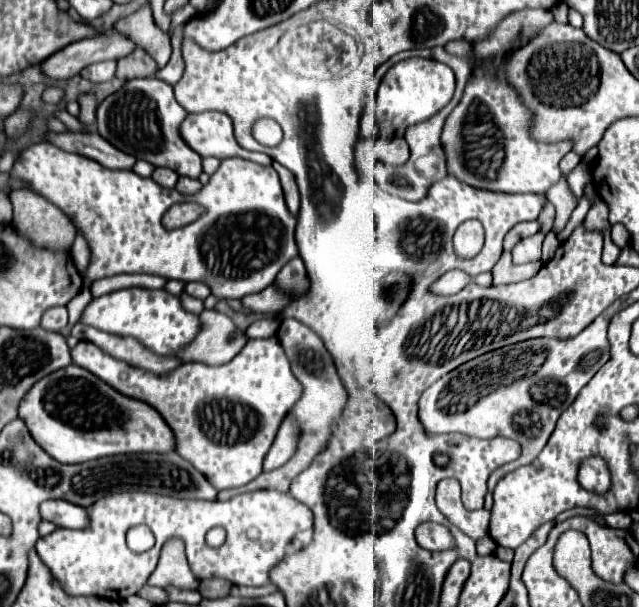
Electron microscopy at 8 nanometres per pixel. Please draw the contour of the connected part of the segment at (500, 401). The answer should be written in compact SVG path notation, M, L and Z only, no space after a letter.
M613 308L605 310L595 322L591 322L581 334L573 338L555 342L547 342L551 338L539 338L539 342L545 342L547 346L547 362L531 378L523 378L519 382L513 382L511 386L501 386L499 390L495 390L495 394L487 394L487 398L479 396L479 360L485 360L487 356L479 356L475 360L469 360L467 364L461 364L421 394L417 412L419 422L423 424L427 434L459 432L475 438L503 436L517 440L523 452L521 458L513 462L513 466L519 468L533 462L547 444L551 432L555 430L555 422L561 412L575 400L579 390L609 360L609 340L605 338L605 334L611 318Z

